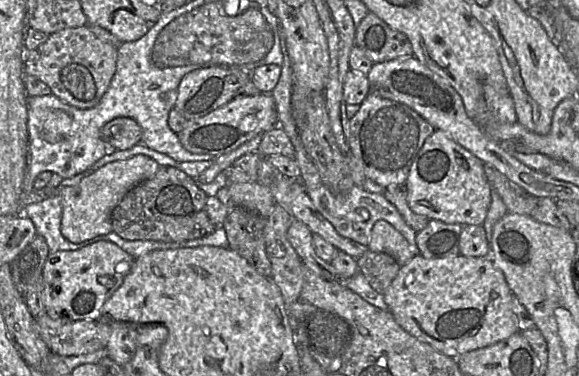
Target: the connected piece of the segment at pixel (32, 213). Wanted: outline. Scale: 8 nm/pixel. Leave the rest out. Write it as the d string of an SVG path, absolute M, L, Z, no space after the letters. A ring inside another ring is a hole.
M50 195L41 201L32 202L22 207L17 215L28 217L33 222L37 234L45 239L50 252L78 250L96 242L87 240L72 243L62 235L62 205L59 195Z

